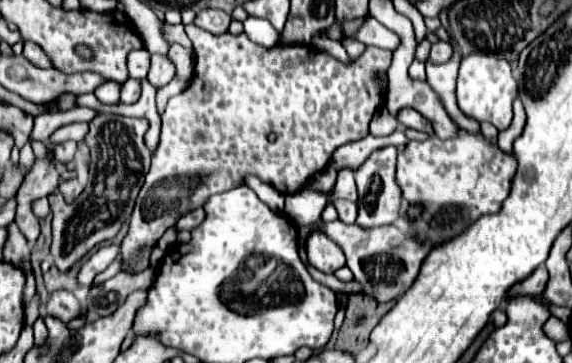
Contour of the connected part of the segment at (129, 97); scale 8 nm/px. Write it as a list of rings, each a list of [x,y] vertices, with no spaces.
[[[130,78],[130,80],[122,86],[120,100],[122,100],[124,104],[134,104],[134,102],[138,102],[140,94],[142,94],[142,82],[140,82],[140,80]]]

